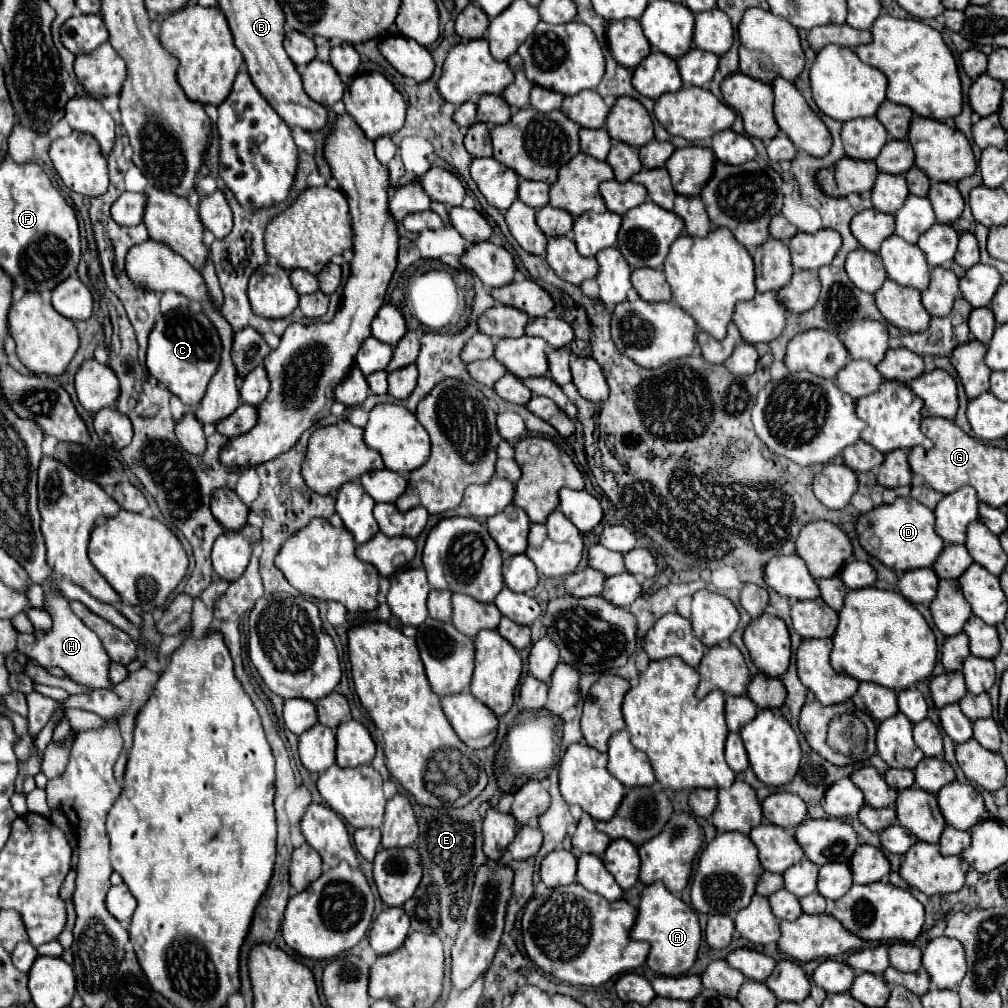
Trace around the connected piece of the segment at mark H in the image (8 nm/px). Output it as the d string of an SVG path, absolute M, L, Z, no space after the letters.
M45 588L47 596L47 610L53 618L53 630L45 638L26 637L26 634L18 634L17 650L23 654L29 654L35 662L39 662L45 668L57 667L65 670L67 678L89 688L89 690L111 690L113 682L109 680L109 656L99 640L99 636L89 630L75 614L69 610L69 602L53 592L51 588Z

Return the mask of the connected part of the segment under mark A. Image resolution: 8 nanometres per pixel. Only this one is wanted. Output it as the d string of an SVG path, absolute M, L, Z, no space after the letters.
M661 882L649 884L641 892L639 902L639 914L635 920L635 926L629 934L633 940L647 940L649 942L649 954L647 954L647 966L661 974L661 976L681 976L685 974L695 958L701 944L701 926L697 920L697 914L691 906L687 906L681 898L669 894Z

